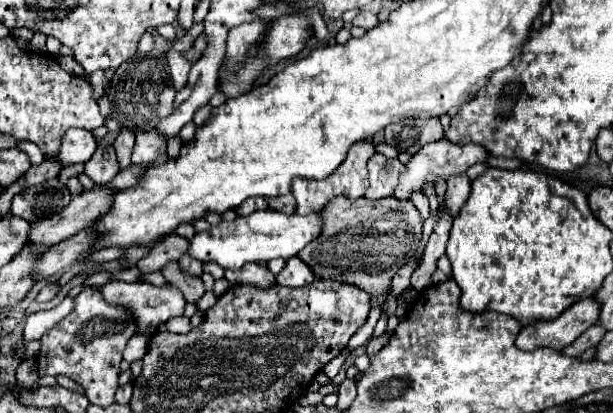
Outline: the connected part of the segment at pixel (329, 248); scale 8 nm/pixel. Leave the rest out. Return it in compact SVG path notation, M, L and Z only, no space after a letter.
M336 196L332 198L332 202L328 202L328 206L324 206L320 216L322 216L320 236L312 240L304 250L300 250L298 258L312 268L316 278L332 278L344 284L352 284L360 290L366 290L370 296L386 296L390 292L394 274L412 258L422 236L422 220L416 206L396 198L382 198L376 202L358 198L352 202L348 198Z

